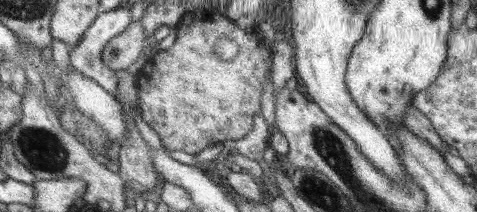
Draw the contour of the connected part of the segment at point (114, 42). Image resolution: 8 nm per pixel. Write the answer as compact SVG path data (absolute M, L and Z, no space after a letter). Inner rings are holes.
M141 20L131 22L121 34L111 38L107 46L101 52L101 60L105 66L109 66L113 72L125 70L129 64L137 60L137 56L145 50L145 30L141 26Z

